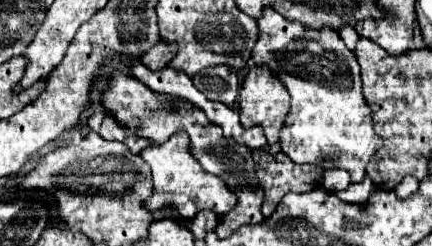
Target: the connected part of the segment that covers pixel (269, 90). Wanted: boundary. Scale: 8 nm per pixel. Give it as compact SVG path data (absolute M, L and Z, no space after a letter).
M256 65L248 71L248 75L242 83L238 109L240 109L240 125L242 127L260 125L264 129L264 135L266 135L268 143L274 145L274 143L278 143L278 133L284 127L284 117L290 109L290 95L286 91L286 87L280 83L280 79L276 79L268 67L258 67Z

